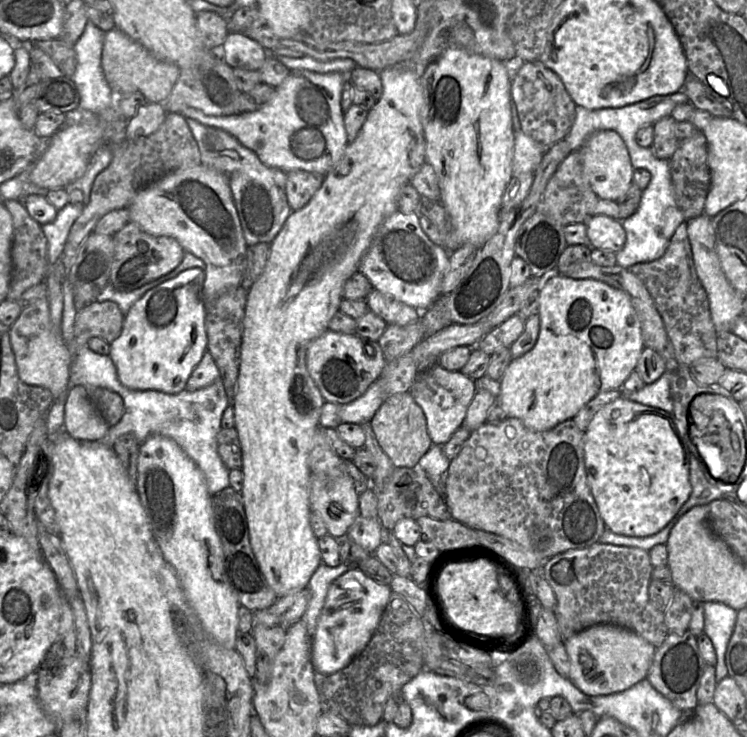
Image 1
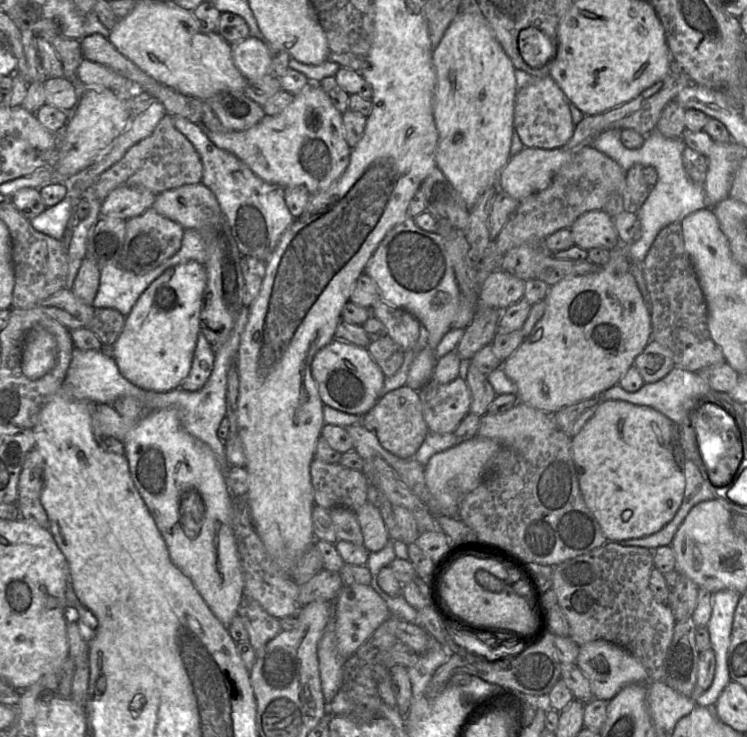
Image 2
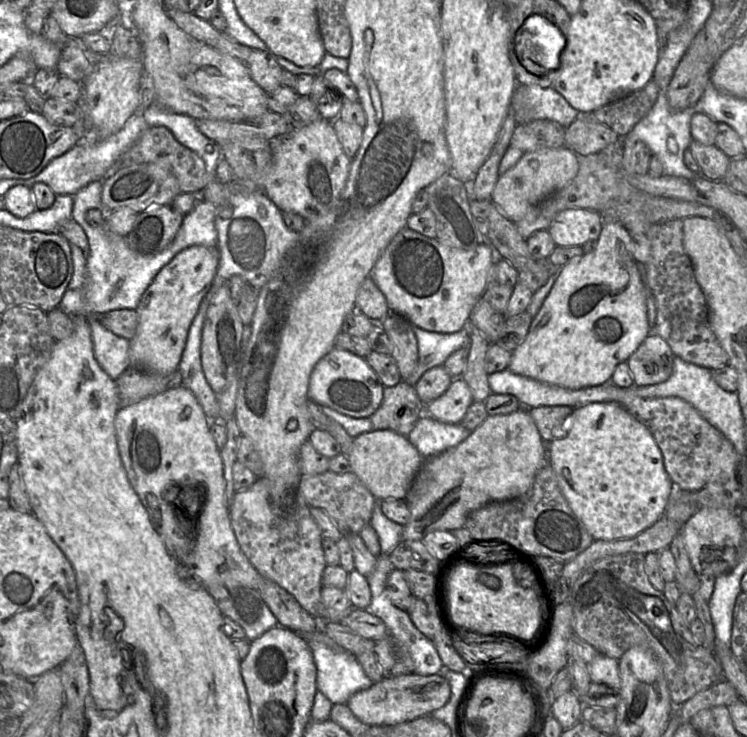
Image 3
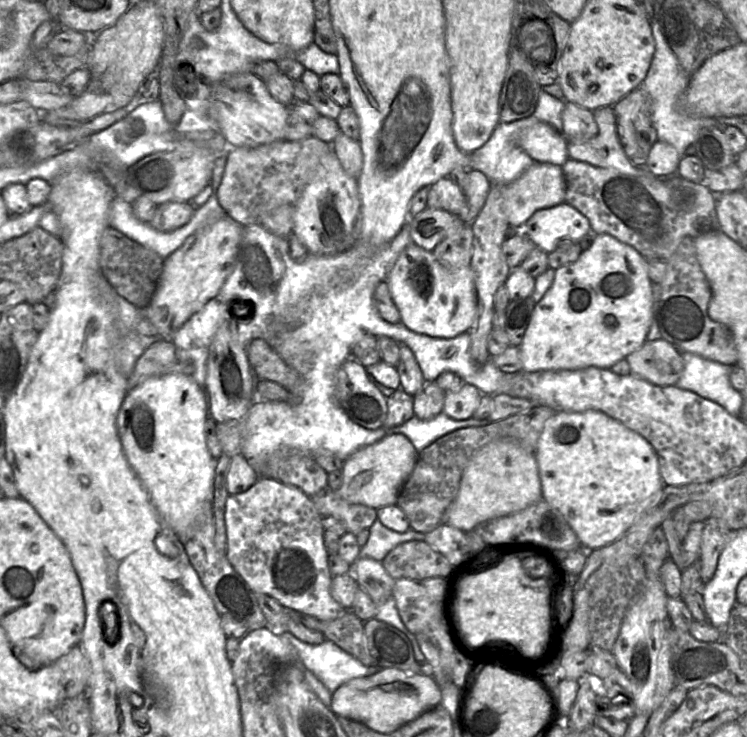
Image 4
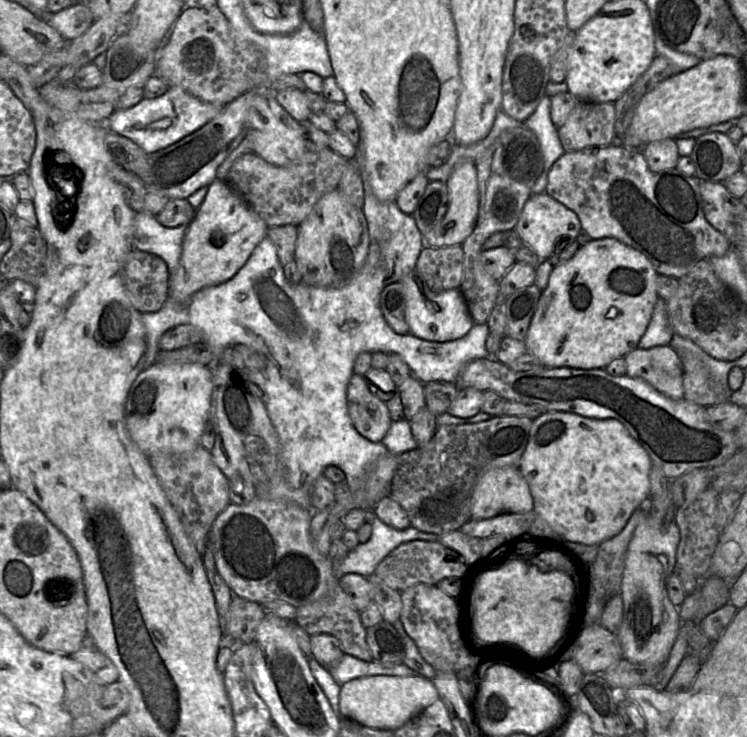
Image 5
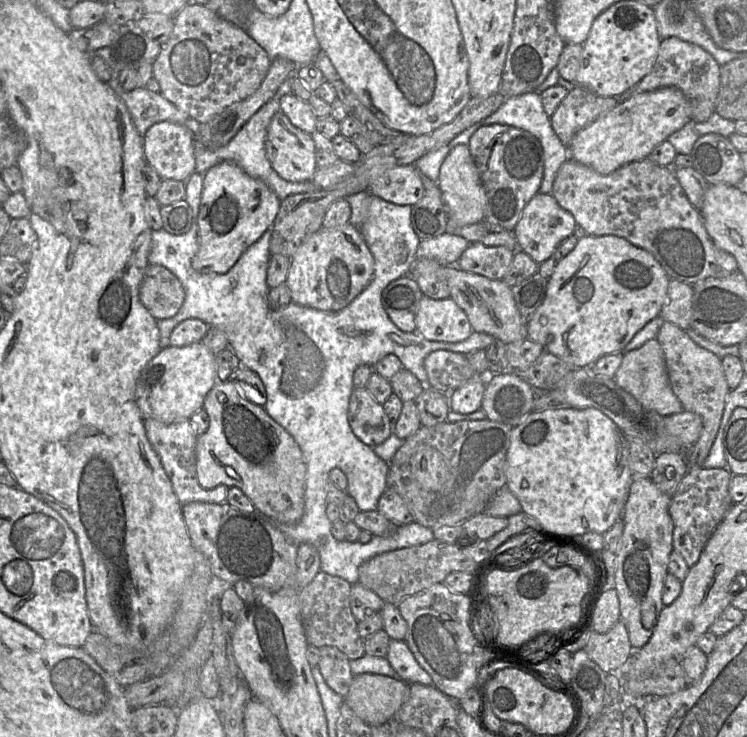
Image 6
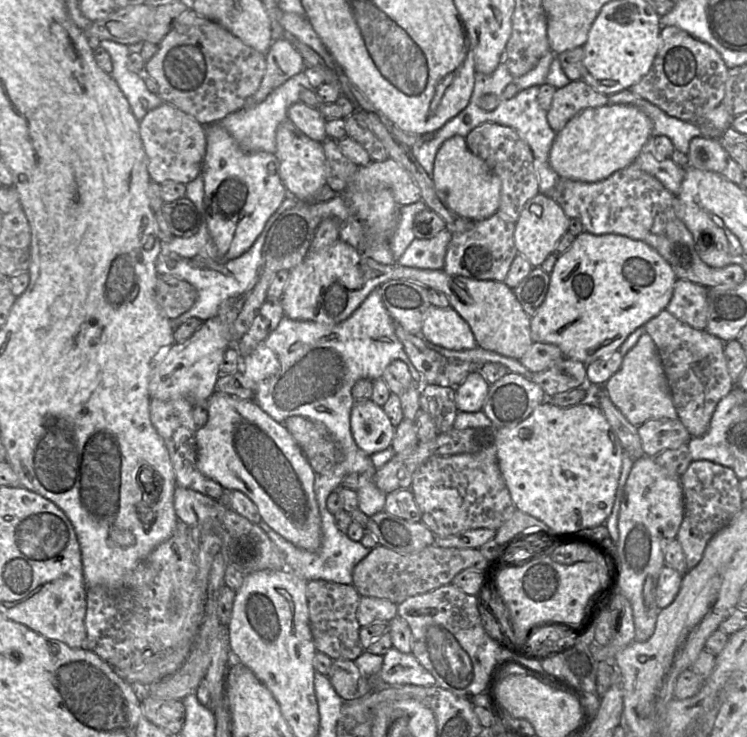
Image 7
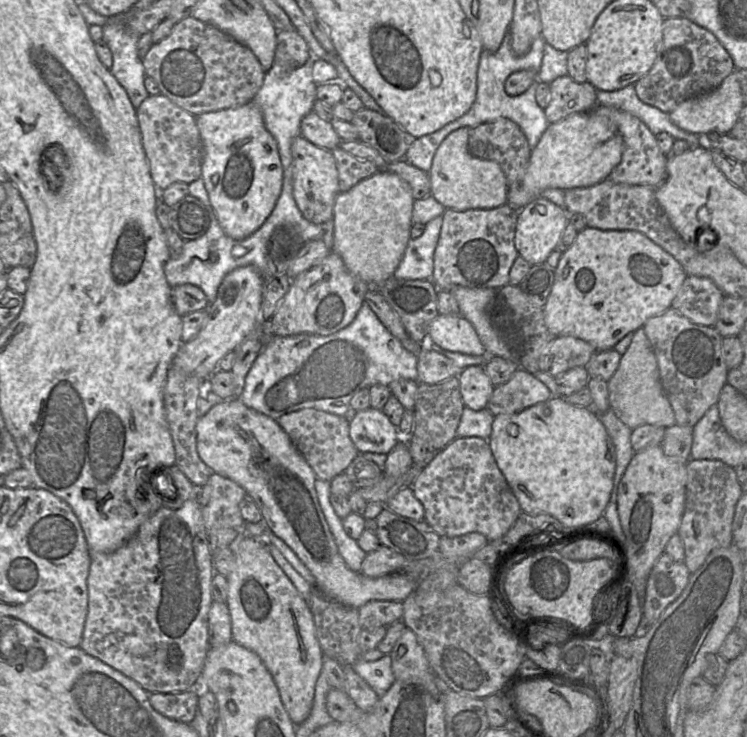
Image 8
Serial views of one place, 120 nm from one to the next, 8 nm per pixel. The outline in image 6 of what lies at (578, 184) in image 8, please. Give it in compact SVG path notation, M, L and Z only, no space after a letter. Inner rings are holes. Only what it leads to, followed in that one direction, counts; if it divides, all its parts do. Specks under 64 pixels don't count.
M664 87L632 95L580 130L567 146L569 157L587 165L601 175L609 175L649 155L660 143L691 121L692 104L675 87Z

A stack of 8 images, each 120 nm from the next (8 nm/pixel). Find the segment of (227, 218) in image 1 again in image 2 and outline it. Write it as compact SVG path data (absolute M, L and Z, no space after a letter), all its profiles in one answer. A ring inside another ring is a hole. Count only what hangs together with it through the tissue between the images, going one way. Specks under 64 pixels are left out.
M203 183L188 184L157 195L152 206L160 215L177 222L183 229L200 233L207 253L204 264L207 284L203 294L200 327L213 352L216 354L225 344L235 325L243 305L244 278L241 258L231 228L227 223L213 192Z

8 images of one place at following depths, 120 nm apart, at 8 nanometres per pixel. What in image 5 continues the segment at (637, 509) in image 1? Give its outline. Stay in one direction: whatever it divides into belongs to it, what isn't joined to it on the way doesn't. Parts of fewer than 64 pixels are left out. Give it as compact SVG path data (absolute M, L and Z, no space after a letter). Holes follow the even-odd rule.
M551 411L544 412L535 419L529 432L528 443L521 457L518 469L529 485L533 497L533 510L540 515L550 527L561 536L563 541L586 545L599 545L622 531L632 513L644 506L650 498L649 474L652 460L648 452L630 435L626 427L615 418L589 418L575 413Z

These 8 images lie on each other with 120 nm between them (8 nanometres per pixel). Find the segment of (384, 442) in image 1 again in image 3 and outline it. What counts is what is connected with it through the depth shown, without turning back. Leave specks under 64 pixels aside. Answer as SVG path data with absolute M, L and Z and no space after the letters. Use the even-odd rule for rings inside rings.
M400 381L394 386L384 387L382 403L369 419L373 430L392 430L407 437L424 411L425 405L419 399L414 386Z

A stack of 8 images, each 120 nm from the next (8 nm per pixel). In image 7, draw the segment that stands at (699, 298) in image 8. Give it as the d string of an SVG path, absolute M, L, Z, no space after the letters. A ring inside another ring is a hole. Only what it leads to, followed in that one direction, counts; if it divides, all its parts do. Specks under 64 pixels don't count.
M677 279L666 309L692 328L705 330L709 315L708 288L689 280Z

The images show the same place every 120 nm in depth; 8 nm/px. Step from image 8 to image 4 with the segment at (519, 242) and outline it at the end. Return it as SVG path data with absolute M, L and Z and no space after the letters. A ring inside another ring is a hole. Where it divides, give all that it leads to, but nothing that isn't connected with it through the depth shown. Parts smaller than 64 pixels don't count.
M567 203L538 210L518 228L547 254L565 242L577 243L592 232L587 217Z

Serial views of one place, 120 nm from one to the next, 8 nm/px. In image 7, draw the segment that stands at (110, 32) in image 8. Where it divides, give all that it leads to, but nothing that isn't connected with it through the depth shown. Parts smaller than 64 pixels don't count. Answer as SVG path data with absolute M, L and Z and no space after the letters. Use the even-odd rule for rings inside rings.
M101 40L99 46L110 55L110 75L127 99L135 118L140 122L150 110L161 105L163 100L158 94L148 90L144 82L144 73L135 73L128 69L130 46L110 40Z

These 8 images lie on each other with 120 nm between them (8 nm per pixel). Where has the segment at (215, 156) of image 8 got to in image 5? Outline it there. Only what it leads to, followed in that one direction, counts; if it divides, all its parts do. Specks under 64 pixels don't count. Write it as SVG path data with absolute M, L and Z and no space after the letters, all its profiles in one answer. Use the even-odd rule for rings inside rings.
M216 178L209 186L206 197L187 226L182 254L177 268L170 274L169 298L185 304L199 290L219 285L231 279L247 262L255 247L267 236L269 226L243 200L225 179Z

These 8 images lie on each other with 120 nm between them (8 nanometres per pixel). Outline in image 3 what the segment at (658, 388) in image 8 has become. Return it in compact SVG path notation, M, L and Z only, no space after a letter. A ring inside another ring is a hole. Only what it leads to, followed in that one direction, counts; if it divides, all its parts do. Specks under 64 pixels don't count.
M649 334L627 364L636 386L666 381L673 372L674 353L668 343L657 334Z

